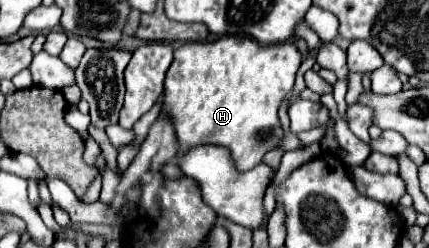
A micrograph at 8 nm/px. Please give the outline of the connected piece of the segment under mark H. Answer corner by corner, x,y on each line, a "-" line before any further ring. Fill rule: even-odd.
221,35
215,41
187,41
175,49
175,59
165,77
165,103
163,111
173,117
177,141
181,145
179,153
185,153
193,145
223,145
231,151
237,169
247,171
261,163
261,157
271,151
283,137
279,125
279,105
285,93
291,93
295,83
295,73
303,57
299,49
291,43
261,45
249,35

